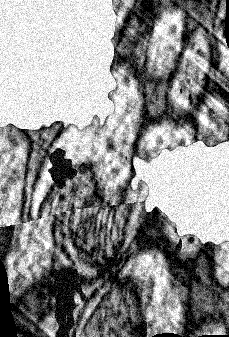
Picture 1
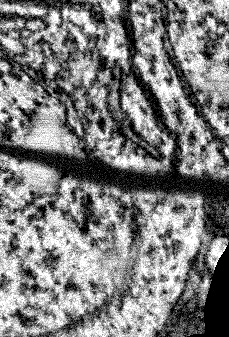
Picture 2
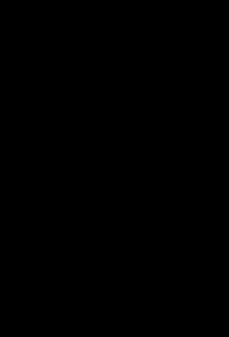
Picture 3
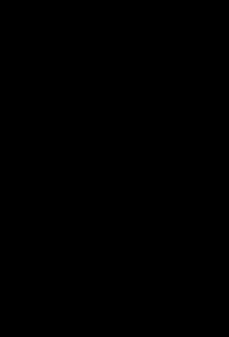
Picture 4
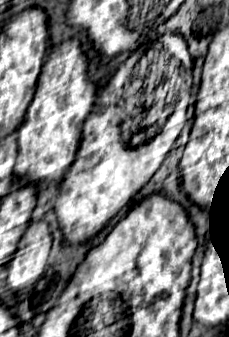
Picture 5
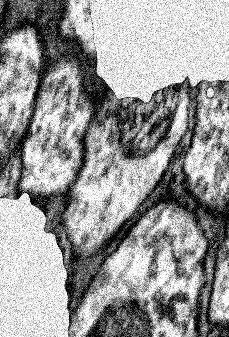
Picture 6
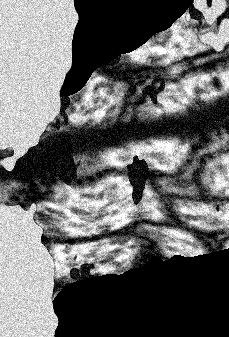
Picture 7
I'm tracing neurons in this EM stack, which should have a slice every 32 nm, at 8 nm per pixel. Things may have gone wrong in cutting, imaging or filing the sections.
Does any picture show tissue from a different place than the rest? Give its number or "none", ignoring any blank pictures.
2

